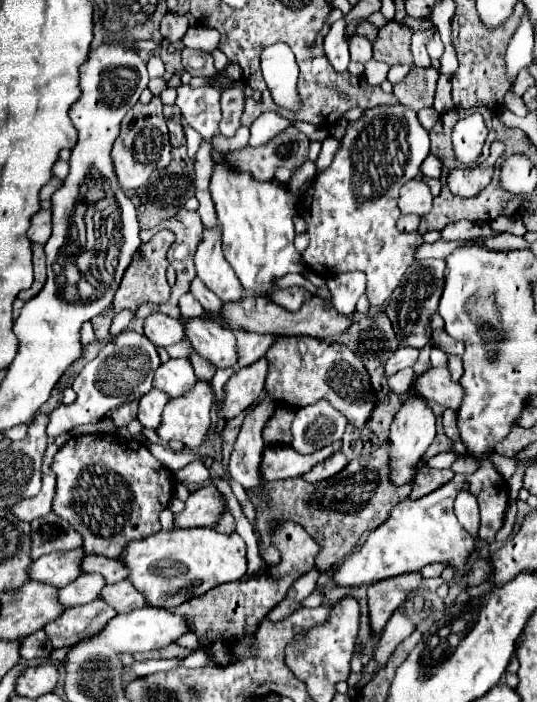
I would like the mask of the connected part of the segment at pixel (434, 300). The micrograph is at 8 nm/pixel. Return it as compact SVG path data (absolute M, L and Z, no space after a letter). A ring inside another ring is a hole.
M421 260L409 266L405 276L401 278L401 284L393 290L385 314L389 316L393 330L397 334L399 344L413 346L413 348L423 348L431 342L431 316L437 312L439 298L443 294L445 286L445 260Z

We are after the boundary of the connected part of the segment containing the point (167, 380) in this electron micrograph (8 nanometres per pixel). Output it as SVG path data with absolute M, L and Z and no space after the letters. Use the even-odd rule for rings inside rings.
M177 358L161 364L153 378L153 388L165 392L169 398L185 396L197 384L189 358Z

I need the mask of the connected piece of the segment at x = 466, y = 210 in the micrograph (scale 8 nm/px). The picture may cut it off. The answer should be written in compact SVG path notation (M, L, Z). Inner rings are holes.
M441 176L441 194L433 200L433 210L421 218L421 224L419 224L419 234L425 234L429 230L443 230L447 224L453 224L453 222L459 222L459 220L495 220L497 216L511 216L511 214L517 214L519 210L519 196L511 196L509 192L501 190L501 186L497 184L499 182L499 176L493 178L493 182L477 196L477 198L471 198L471 200L463 200L463 198L457 198L451 194L451 190L445 186L445 176Z

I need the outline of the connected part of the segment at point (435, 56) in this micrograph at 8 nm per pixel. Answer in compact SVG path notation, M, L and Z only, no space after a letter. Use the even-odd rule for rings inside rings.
M435 32L433 38L427 42L427 52L429 52L433 62L437 62L443 56L443 44L441 44L441 38L439 38L439 32Z

